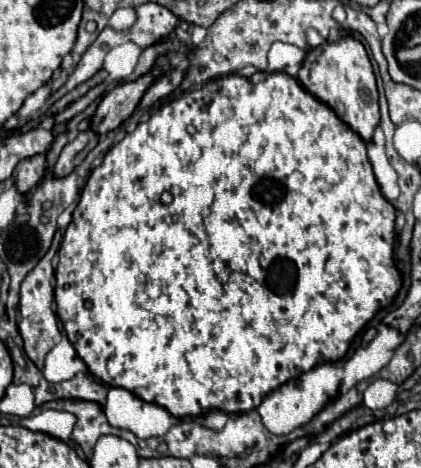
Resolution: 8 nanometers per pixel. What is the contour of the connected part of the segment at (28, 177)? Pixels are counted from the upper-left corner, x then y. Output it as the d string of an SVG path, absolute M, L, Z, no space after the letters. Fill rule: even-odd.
M36 154L32 158L24 158L16 166L16 188L22 194L32 192L46 174L46 156Z

